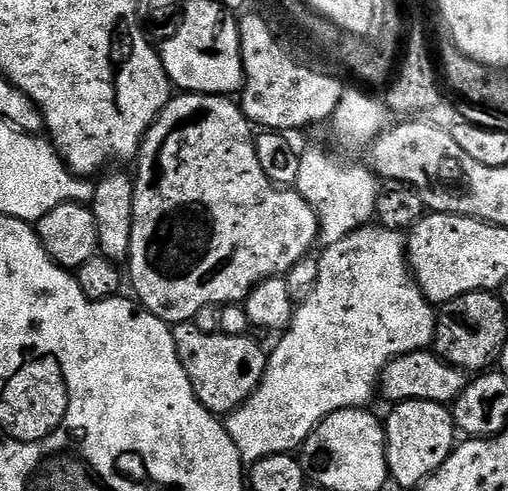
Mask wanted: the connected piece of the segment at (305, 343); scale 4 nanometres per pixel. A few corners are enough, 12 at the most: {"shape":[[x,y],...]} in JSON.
{"shape":[[355,229],[224,420],[252,465],[364,408],[438,312],[407,239]]}

